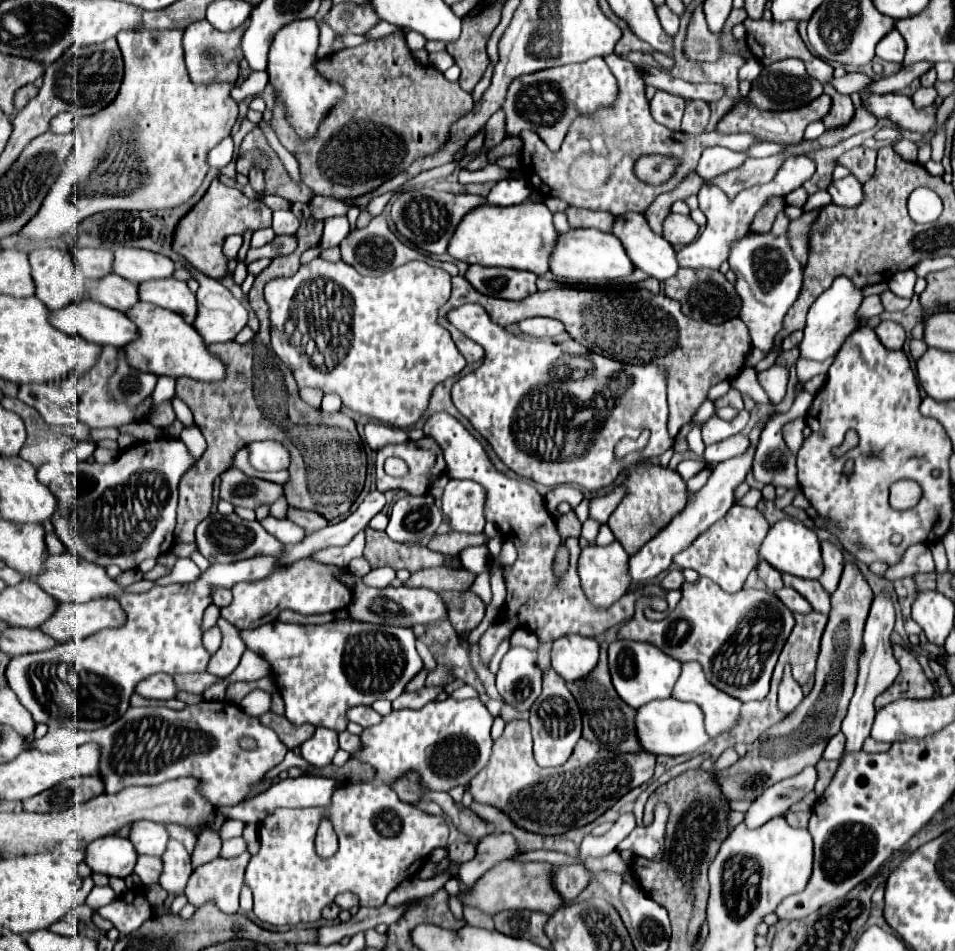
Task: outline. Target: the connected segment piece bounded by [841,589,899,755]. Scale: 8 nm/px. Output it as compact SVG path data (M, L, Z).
M881 589L879 595L875 595L873 603L871 603L871 611L865 623L865 635L863 635L863 655L859 657L859 675L857 675L857 687L853 693L853 699L849 703L849 711L843 719L841 725L841 733L845 735L847 743L845 743L845 751L847 753L857 753L863 747L863 741L869 737L871 733L871 725L873 725L873 717L875 717L875 709L873 709L873 701L879 693L883 693L897 677L899 673L899 663L893 657L891 651L891 631L895 625L895 607L893 607L893 597L887 589Z

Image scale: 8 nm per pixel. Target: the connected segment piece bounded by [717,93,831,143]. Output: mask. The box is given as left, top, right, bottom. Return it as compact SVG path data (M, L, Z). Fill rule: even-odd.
M823 93L809 105L793 111L759 111L745 99L739 105L735 105L731 113L723 117L723 121L717 125L717 131L719 133L753 133L755 137L761 137L773 143L799 143L803 139L805 127L813 121L821 121L829 113L829 109L831 109L831 97L827 93Z

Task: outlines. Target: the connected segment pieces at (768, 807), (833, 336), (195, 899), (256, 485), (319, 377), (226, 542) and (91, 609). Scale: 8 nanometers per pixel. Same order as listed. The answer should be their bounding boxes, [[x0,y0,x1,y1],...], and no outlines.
[[745,767,817,829],[799,277,863,363],[185,851,251,913],[221,467,283,509],[265,257,465,429],[197,513,285,563],[41,599,127,643]]

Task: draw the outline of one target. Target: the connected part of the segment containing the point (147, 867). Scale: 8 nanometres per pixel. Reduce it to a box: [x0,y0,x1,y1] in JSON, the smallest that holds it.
[135,855,163,885]

